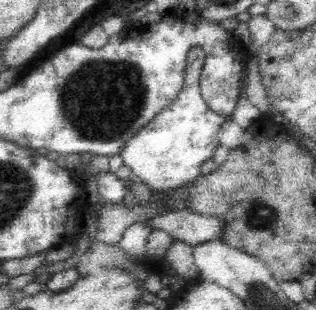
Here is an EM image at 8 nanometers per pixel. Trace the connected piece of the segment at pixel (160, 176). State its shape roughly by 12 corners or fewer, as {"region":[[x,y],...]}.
{"region":[[191,49],[176,99],[120,153],[153,191],[194,183],[227,119],[210,110]]}

